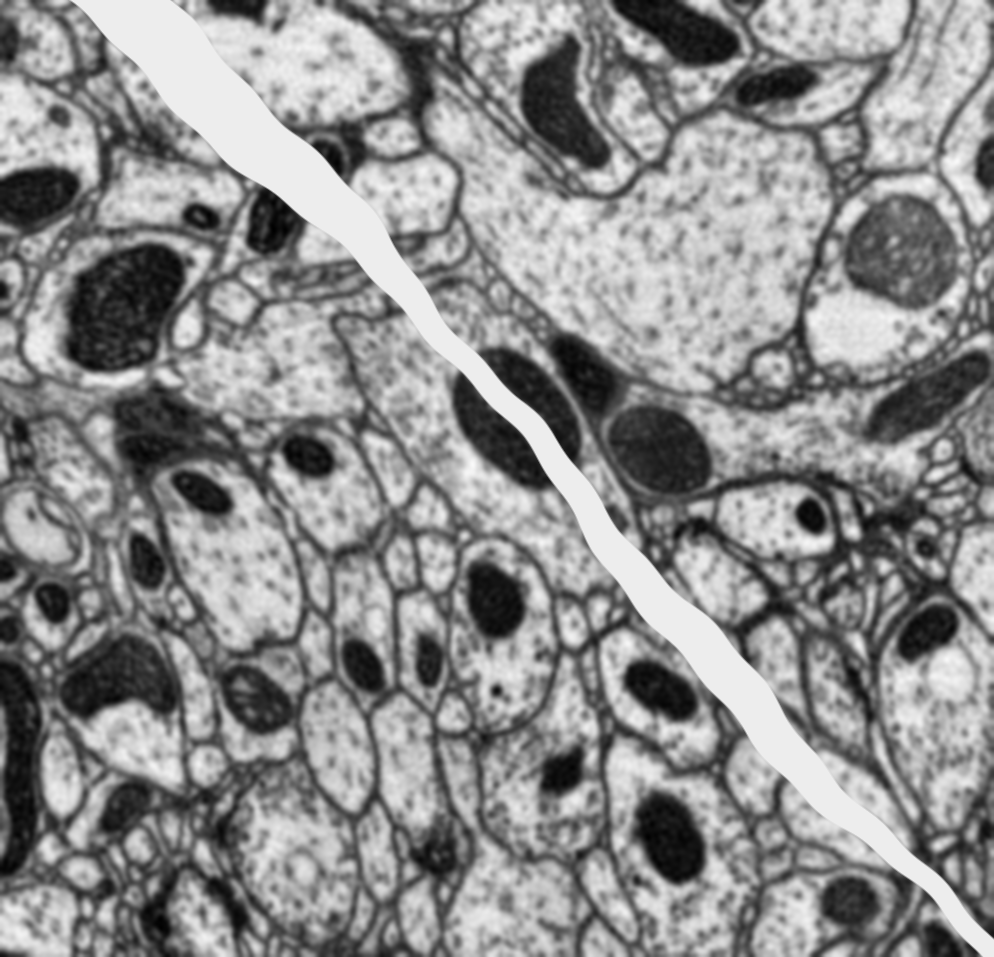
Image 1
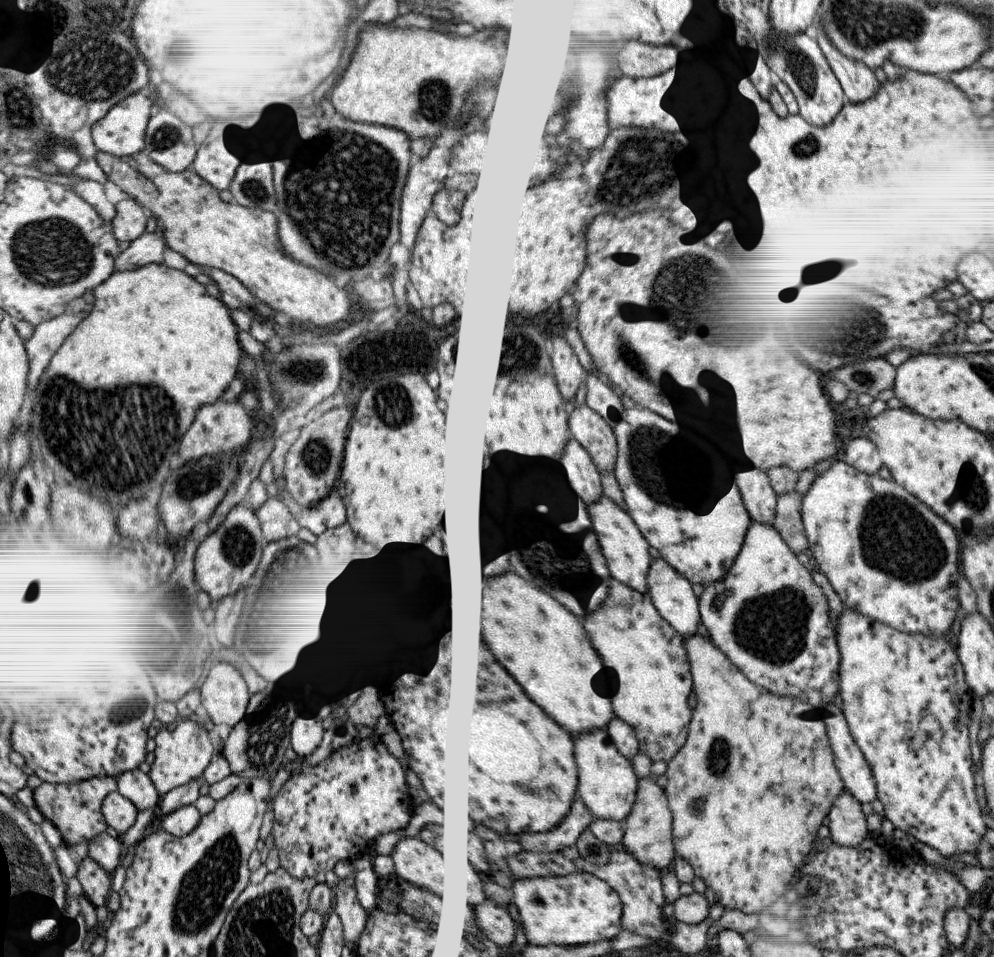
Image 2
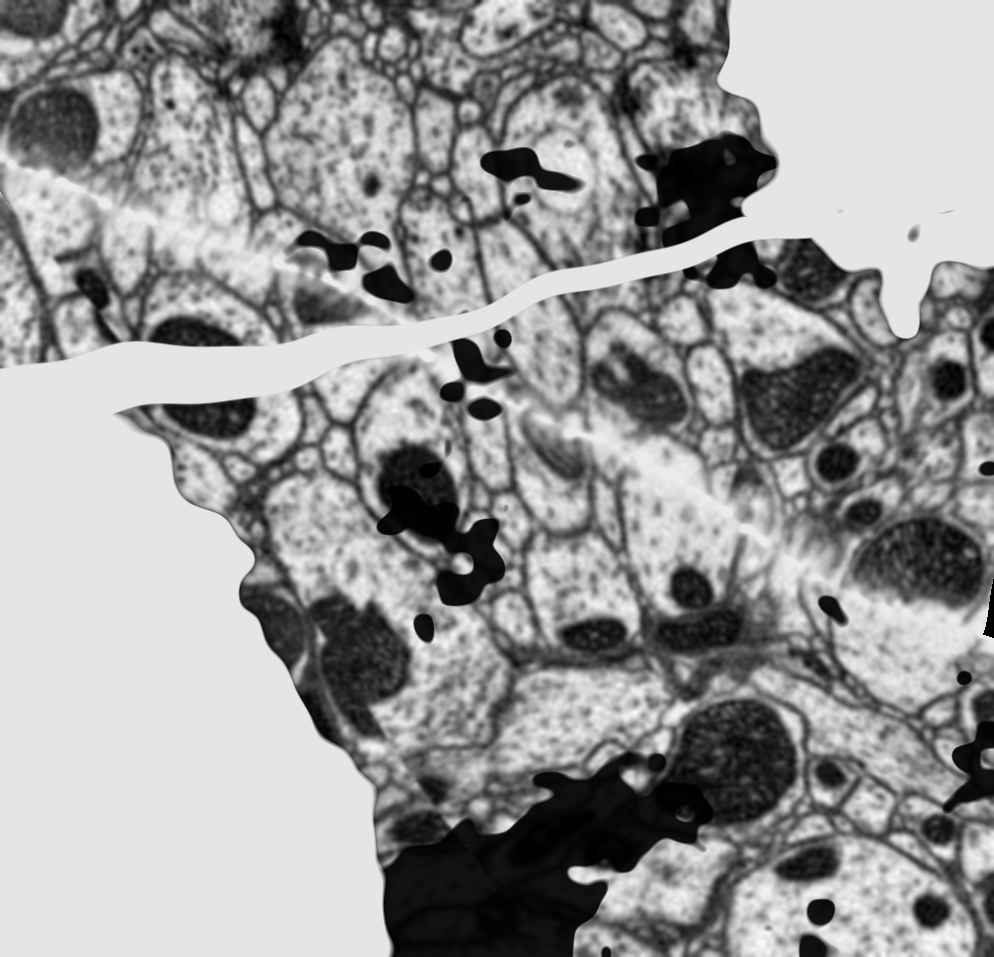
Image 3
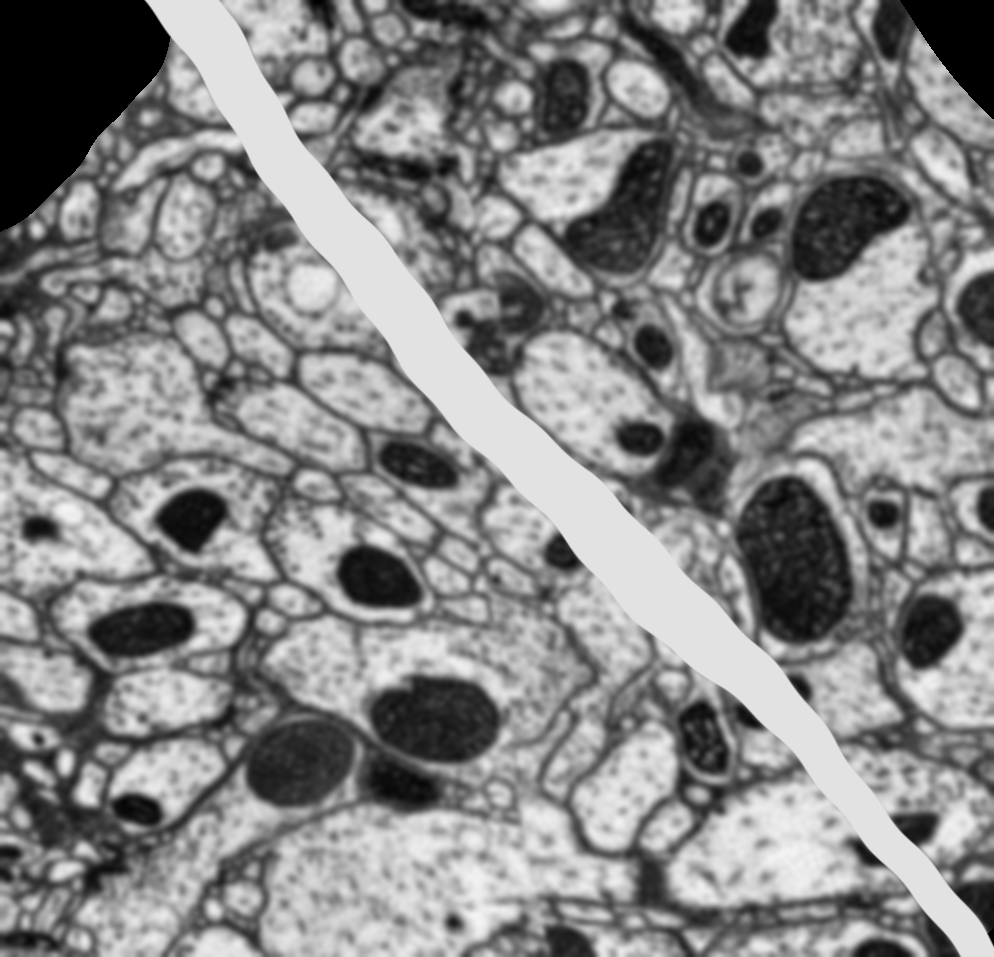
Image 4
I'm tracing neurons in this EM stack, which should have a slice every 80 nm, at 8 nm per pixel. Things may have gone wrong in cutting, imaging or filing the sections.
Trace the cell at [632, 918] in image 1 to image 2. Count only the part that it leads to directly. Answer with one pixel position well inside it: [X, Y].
[856, 777]

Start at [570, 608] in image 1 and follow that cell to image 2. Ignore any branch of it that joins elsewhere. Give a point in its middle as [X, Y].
[758, 497]

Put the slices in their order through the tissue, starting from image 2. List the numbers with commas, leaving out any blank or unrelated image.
2, 3, 4, 1

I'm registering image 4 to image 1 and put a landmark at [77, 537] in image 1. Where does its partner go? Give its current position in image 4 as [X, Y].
[713, 308]

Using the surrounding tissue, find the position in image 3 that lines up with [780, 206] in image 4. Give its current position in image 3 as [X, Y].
[893, 505]

